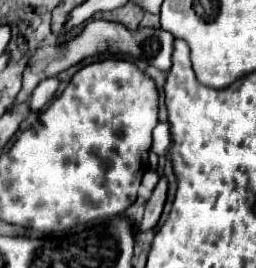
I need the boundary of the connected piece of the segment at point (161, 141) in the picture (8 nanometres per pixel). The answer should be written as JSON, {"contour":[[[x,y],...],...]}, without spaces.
{"contour":[[[160,121],[160,123],[154,127],[154,143],[152,143],[152,151],[154,151],[156,155],[164,155],[168,143],[170,143],[168,123],[162,123],[162,121]]]}

